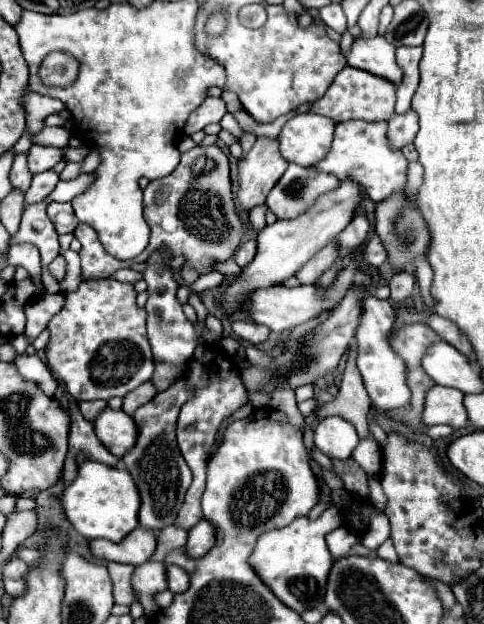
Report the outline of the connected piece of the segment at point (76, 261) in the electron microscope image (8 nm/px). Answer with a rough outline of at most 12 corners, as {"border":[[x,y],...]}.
{"border":[[63,253],[67,262],[65,279],[60,283],[65,295],[75,291],[81,281],[79,254]]}

